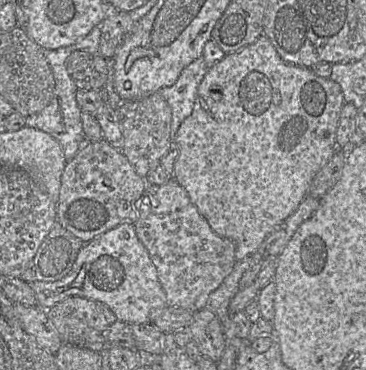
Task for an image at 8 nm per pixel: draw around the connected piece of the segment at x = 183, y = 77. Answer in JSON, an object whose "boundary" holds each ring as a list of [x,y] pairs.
{"boundary":[[[201,56],[182,70],[175,84],[158,90],[157,93],[163,97],[172,111],[171,141],[175,140],[181,123],[191,115],[198,87],[207,70],[208,68]]]}

